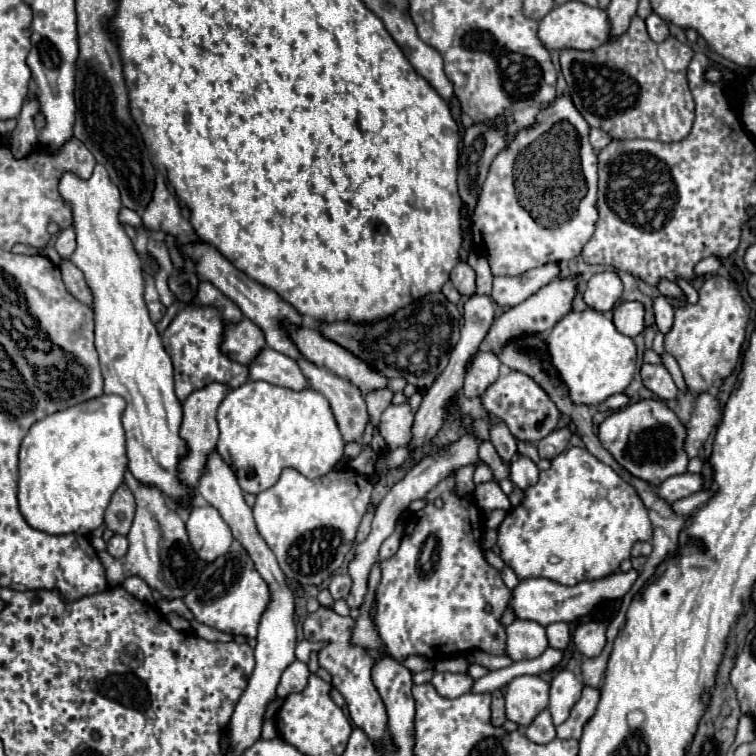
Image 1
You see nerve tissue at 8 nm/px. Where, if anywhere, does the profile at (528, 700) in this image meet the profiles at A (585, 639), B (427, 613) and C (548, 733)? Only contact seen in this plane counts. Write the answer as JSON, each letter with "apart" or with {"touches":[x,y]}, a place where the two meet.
{"A":"apart","B":"apart","C":{"touches":[535,717]}}

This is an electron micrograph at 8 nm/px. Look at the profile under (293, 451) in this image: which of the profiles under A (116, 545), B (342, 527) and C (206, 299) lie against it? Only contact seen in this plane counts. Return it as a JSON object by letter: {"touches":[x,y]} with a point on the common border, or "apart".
{"A":"apart","B":{"touches":[296,471]},"C":{"touches":[240,385]}}

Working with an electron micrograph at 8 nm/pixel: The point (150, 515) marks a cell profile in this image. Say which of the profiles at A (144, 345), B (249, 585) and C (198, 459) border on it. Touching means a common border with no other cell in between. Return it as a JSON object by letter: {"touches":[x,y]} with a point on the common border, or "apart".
{"A":{"touches":[149,486]},"B":{"touches":[196,582]},"C":"apart"}

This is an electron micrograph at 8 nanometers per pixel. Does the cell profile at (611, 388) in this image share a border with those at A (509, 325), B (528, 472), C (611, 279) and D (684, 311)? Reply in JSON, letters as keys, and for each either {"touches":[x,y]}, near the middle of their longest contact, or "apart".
{"A":{"touches":[558,321]},"B":"apart","C":{"touches":[598,311]},"D":"apart"}

